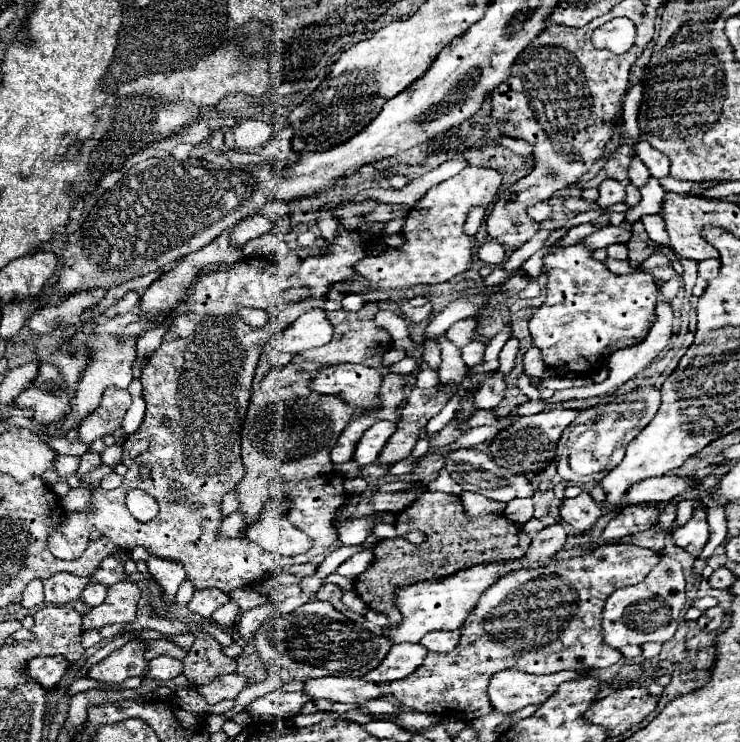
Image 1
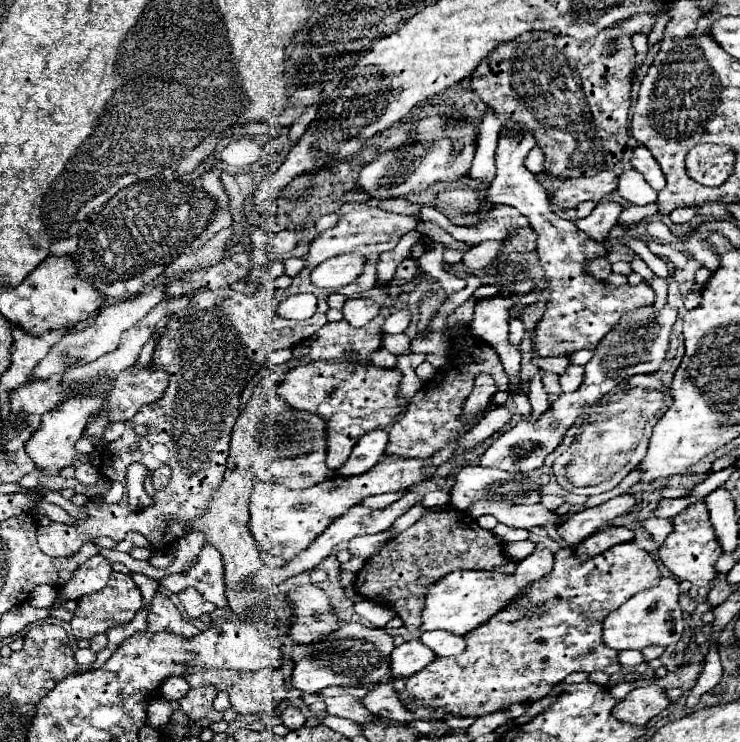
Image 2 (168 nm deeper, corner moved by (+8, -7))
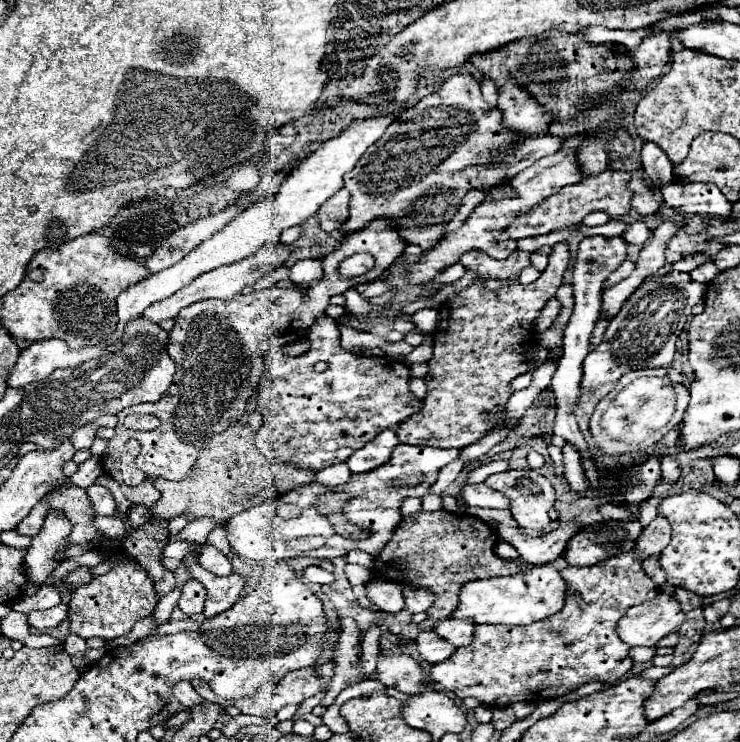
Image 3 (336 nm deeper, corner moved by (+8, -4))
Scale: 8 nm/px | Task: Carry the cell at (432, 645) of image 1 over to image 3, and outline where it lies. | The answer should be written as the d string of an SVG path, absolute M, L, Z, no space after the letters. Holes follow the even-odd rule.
M444 619L444 621L440 621L434 627L434 631L444 641L450 641L452 645L462 647L462 645L470 643L472 631L474 631L474 623L472 621L458 621L458 619Z

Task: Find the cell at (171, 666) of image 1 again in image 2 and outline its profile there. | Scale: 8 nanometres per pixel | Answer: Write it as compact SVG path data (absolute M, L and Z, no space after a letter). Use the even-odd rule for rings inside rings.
M172 676L170 680L166 680L166 684L162 684L162 688L160 688L160 692L166 700L180 700L186 696L188 690L190 690L188 682L178 676Z

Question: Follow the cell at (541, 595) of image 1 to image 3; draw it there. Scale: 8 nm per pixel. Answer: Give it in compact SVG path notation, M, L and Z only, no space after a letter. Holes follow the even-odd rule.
M636 547L598 565L564 567L560 575L566 581L568 597L558 613L532 625L476 625L470 645L430 667L430 681L458 699L474 697L488 707L506 707L516 701L552 699L590 679L610 683L622 679L630 671L632 659L628 657L630 647L614 631L616 623L630 605L648 601L658 593L658 587L642 569Z

